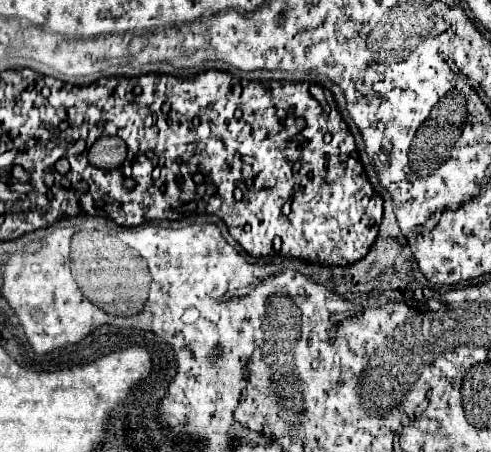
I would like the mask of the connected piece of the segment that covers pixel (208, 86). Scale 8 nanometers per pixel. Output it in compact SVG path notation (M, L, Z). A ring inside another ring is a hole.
M205 71L189 79L177 79L173 75L143 75L135 79L107 77L87 87L61 85L57 91L63 91L63 95L57 95L57 101L63 99L67 109L75 109L59 115L59 125L67 125L67 145L75 145L75 141L91 145L103 135L119 135L129 147L123 175L119 169L105 171L105 183L109 185L105 190L118 190L121 201L111 201L111 207L103 207L103 211L107 211L107 217L119 225L135 227L147 223L149 217L175 221L181 219L183 203L195 201L197 205L203 205L207 215L217 215L223 219L231 237L253 257L275 255L273 241L279 237L281 257L291 255L305 263L341 267L363 259L377 239L383 215L383 199L367 181L359 157L353 157L355 141L341 113L335 105L325 109L325 101L321 103L311 95L309 83L257 83L237 79L225 71ZM325 133L333 135L329 145L323 141ZM161 161L161 177L155 181L151 173ZM235 187L241 191L239 201L233 193ZM287 201L291 201L289 217L281 213L281 207Z

